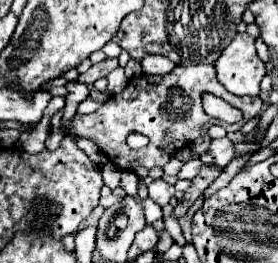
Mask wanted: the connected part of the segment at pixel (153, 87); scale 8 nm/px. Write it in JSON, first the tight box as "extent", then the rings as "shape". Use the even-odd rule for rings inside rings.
{"extent":[64,65,262,171],"shape":[[[178,65],[170,75],[158,77],[158,75],[138,75],[130,79],[128,87],[110,97],[102,103],[100,109],[96,109],[90,115],[76,115],[72,121],[72,129],[64,129],[70,137],[86,137],[94,141],[100,151],[120,169],[134,171],[136,167],[164,167],[166,161],[170,161],[170,151],[178,151],[186,145],[190,145],[194,139],[206,135],[206,131],[214,125],[214,119],[208,117],[202,109],[200,95],[208,91],[220,99],[226,99],[232,107],[242,111],[242,123],[236,125],[236,131],[252,117],[256,117],[262,109],[260,97],[234,97],[232,93],[226,93],[222,89],[222,83],[214,77],[214,65]],[[128,133],[142,133],[150,141],[146,149],[130,149],[126,145]]]}

